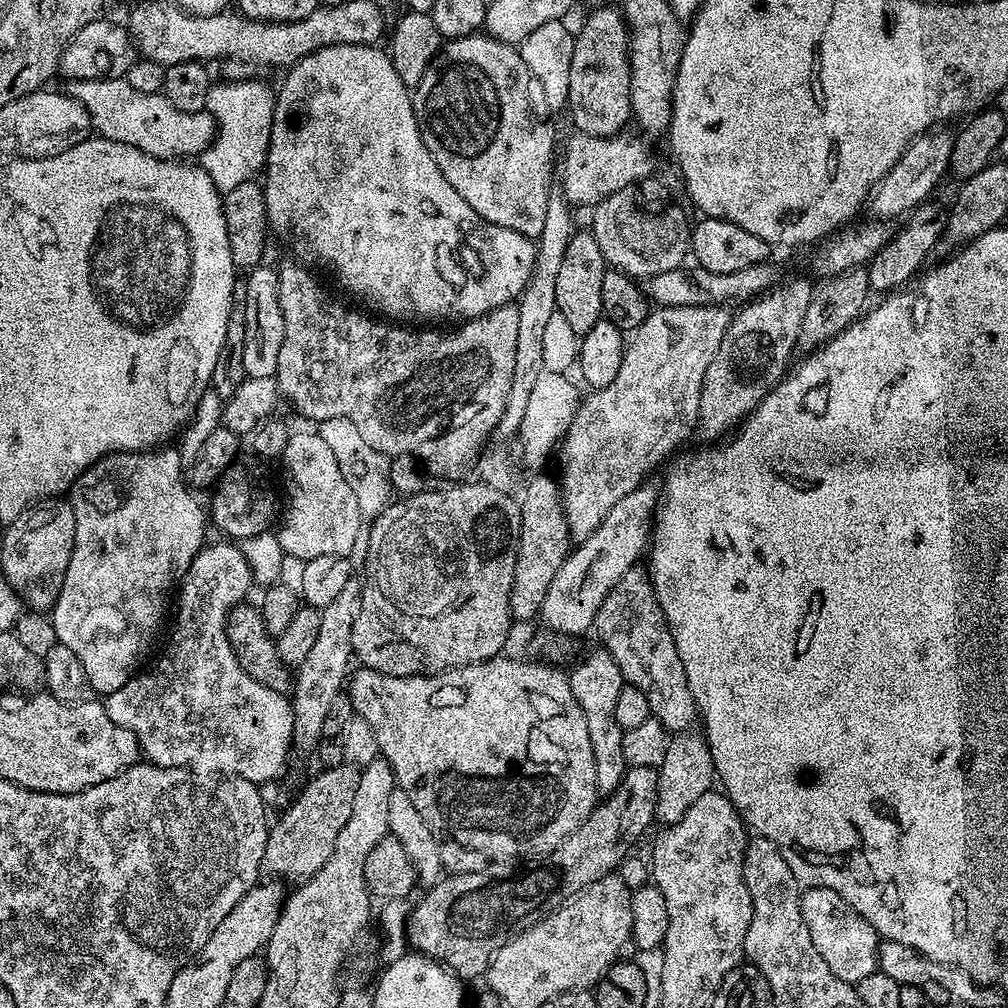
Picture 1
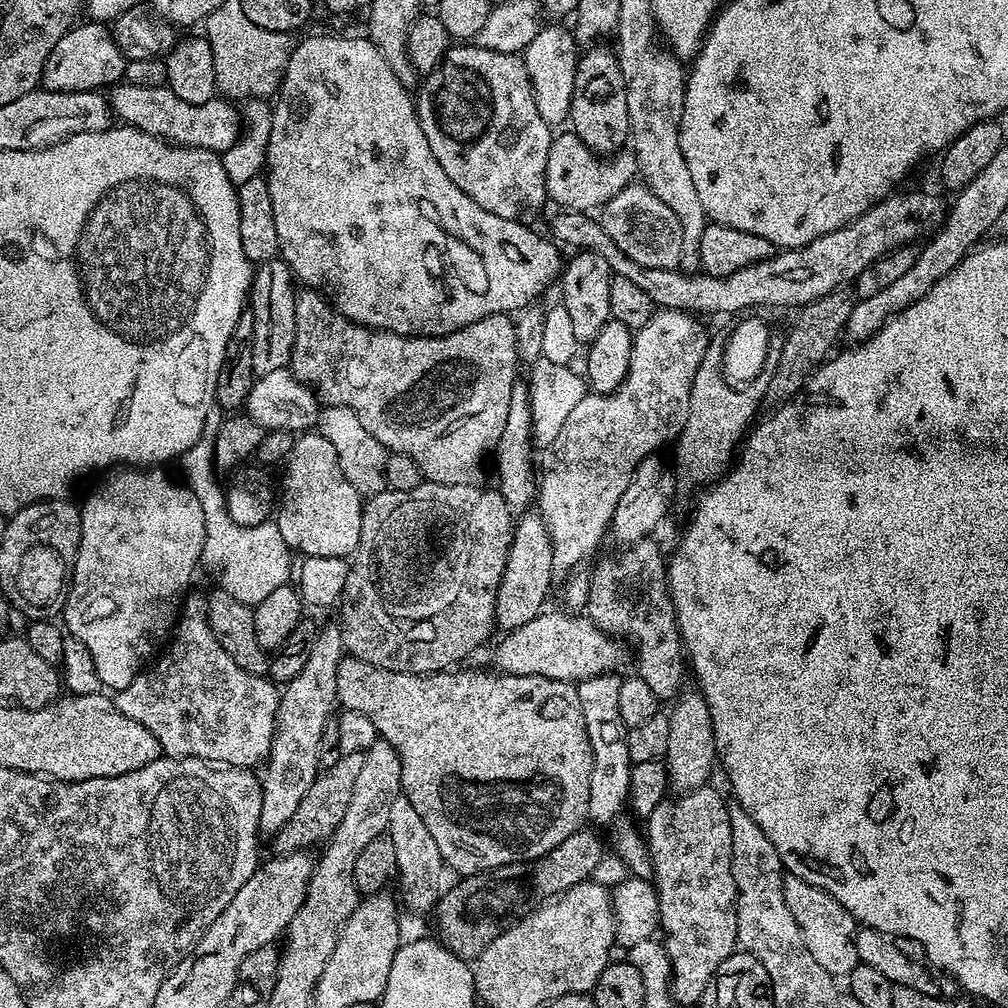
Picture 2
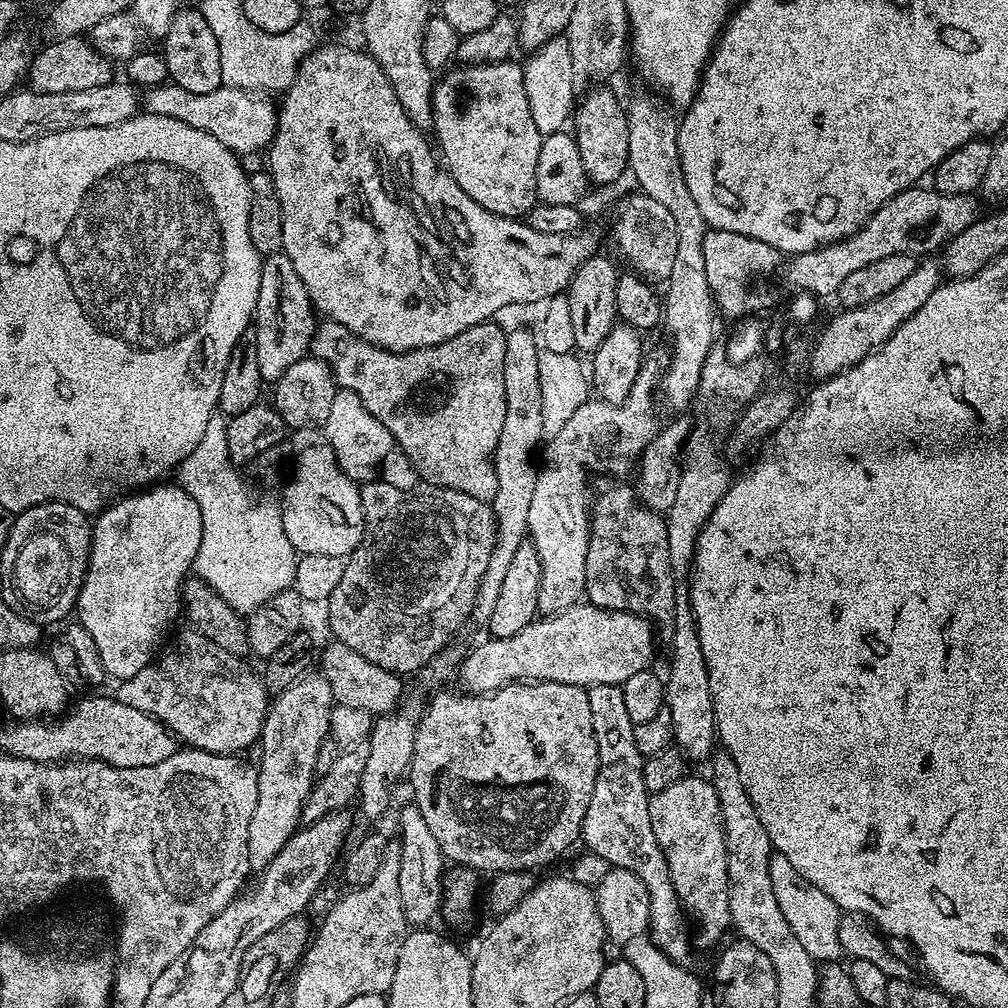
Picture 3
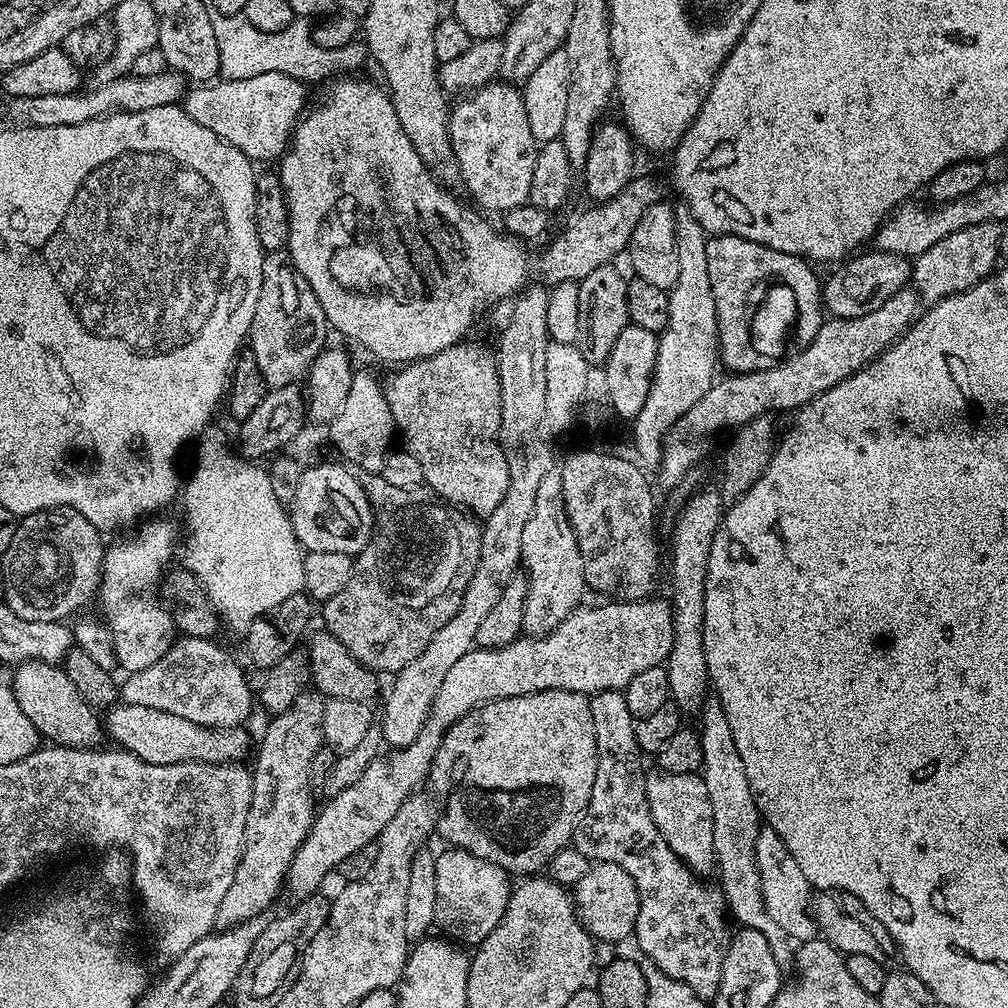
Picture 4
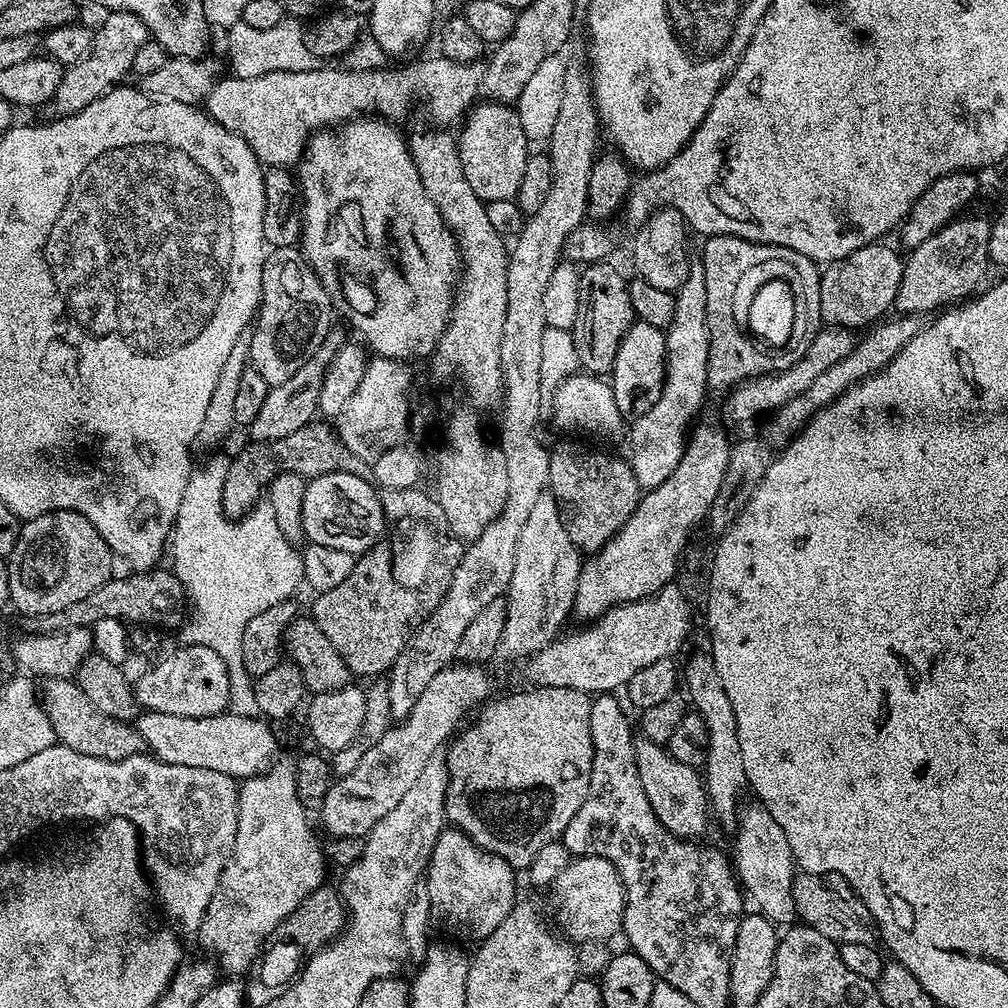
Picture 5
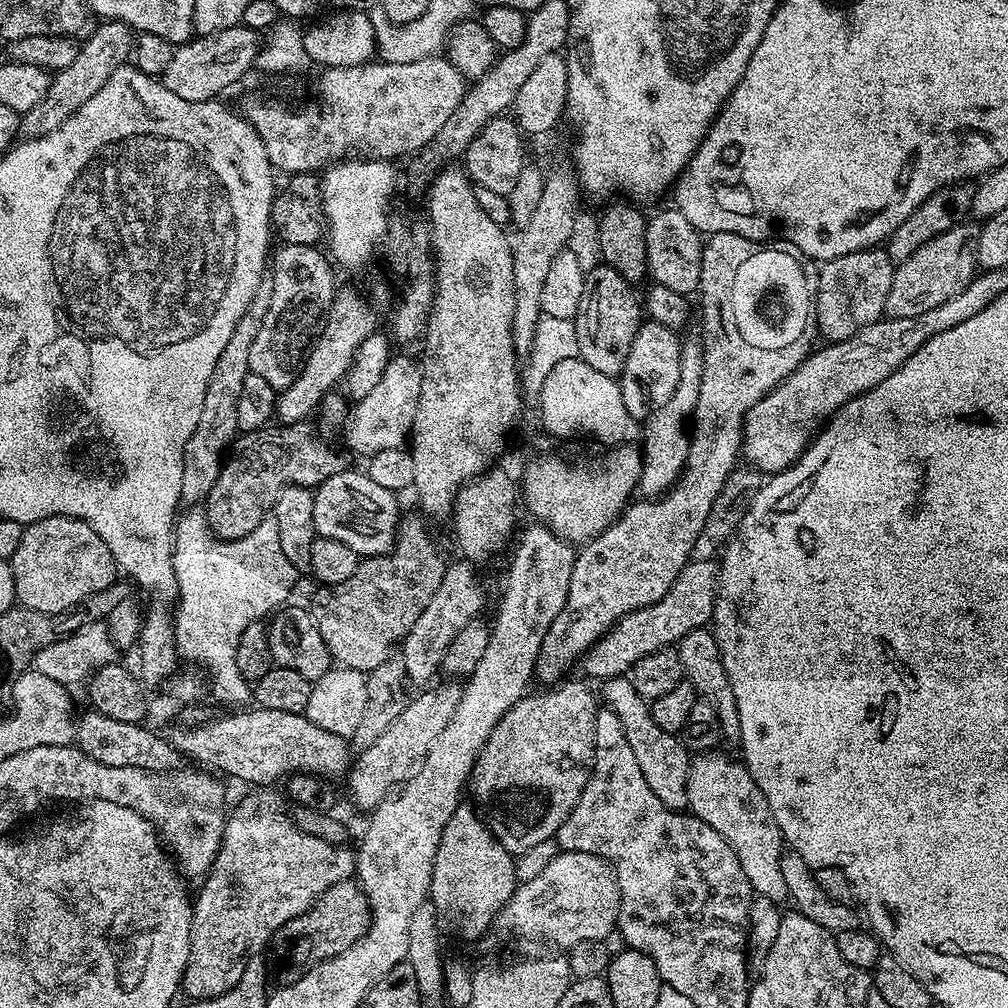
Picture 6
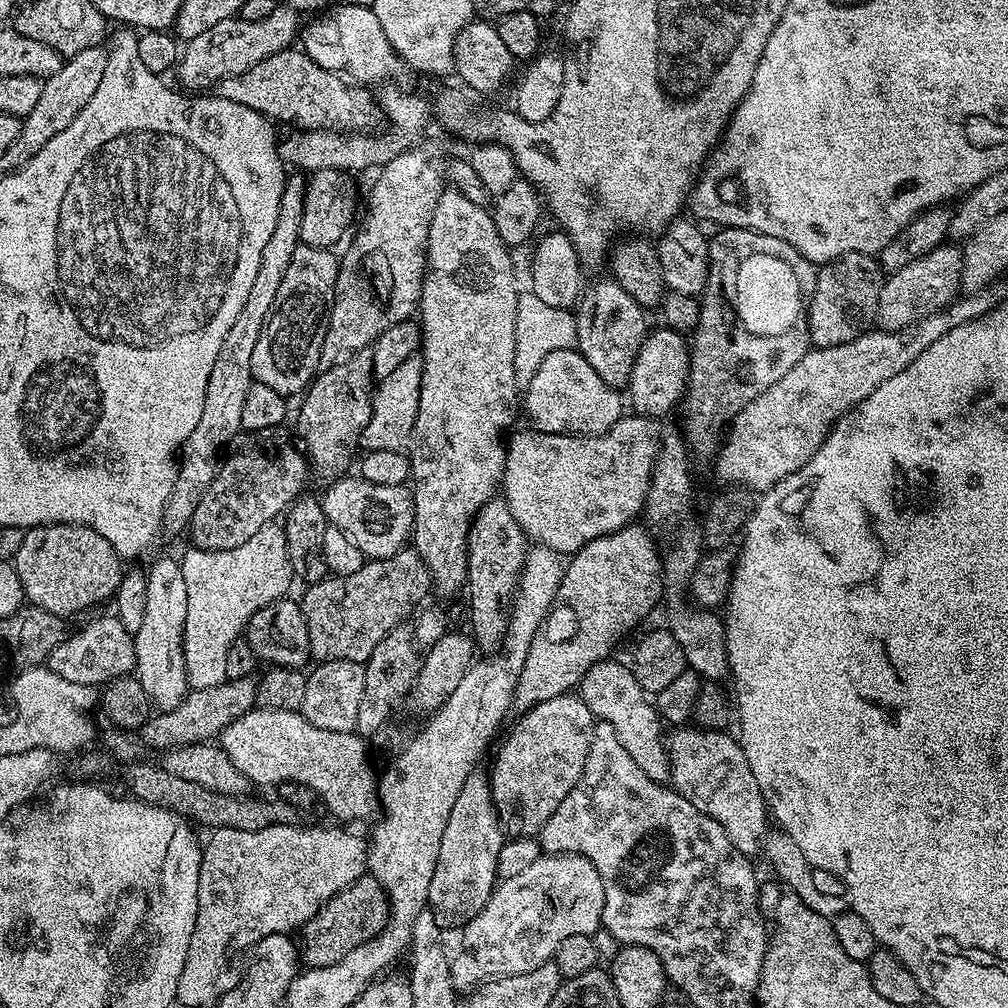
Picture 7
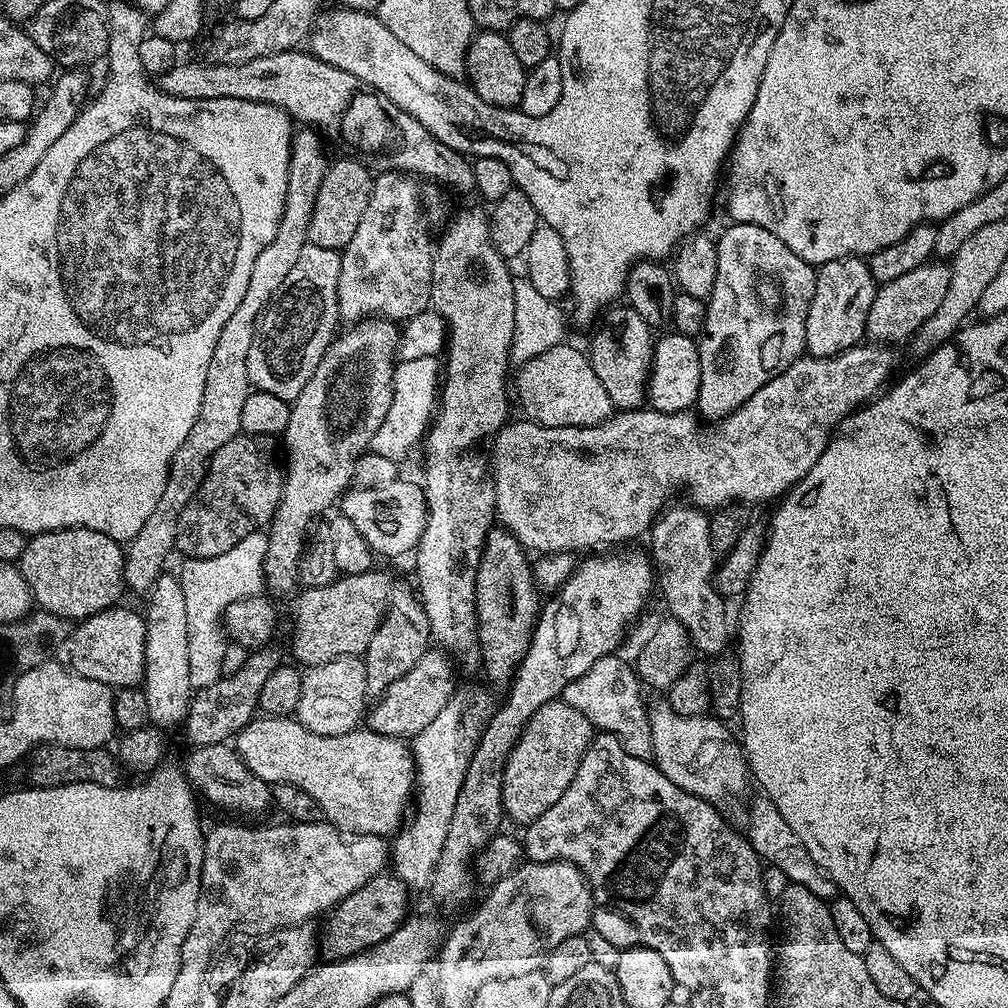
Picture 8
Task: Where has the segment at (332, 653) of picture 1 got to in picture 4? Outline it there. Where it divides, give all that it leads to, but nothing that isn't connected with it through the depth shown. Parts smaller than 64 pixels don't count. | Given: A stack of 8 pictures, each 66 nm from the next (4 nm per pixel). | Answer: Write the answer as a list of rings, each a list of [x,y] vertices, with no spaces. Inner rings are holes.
[[[306,690],[294,702],[294,706],[290,706],[290,710],[275,713],[269,722],[269,728],[266,730],[265,737],[258,742],[260,753],[256,756],[256,768],[251,769],[252,773],[252,797],[250,798],[250,814],[246,818],[246,830],[244,831],[244,851],[240,853],[240,865],[234,874],[234,882],[230,882],[230,890],[226,890],[226,898],[222,898],[222,906],[216,915],[217,921],[221,925],[231,926],[233,924],[241,924],[244,920],[253,920],[255,916],[264,916],[267,908],[271,906],[272,899],[279,894],[280,888],[285,887],[286,877],[288,875],[288,867],[294,858],[294,854],[298,850],[298,846],[302,846],[302,842],[306,838],[308,831],[312,829],[312,821],[314,819],[314,804],[312,808],[312,791],[313,785],[310,783],[310,762],[314,758],[314,754],[318,754],[318,750],[324,744],[324,731],[320,729],[322,726],[322,714],[326,700],[319,692],[315,690]]]

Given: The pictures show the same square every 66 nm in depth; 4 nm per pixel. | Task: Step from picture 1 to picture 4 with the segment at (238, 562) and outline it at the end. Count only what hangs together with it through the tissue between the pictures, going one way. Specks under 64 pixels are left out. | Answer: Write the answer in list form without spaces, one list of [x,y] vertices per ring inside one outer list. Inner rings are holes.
[[[181,635],[172,649],[154,666],[146,666],[146,670],[138,670],[127,677],[128,681],[118,688],[123,703],[134,706],[150,706],[150,710],[166,710],[166,714],[178,714],[178,718],[186,718],[186,722],[196,722],[198,726],[207,728],[238,728],[249,719],[254,709],[254,688],[248,685],[240,664],[224,648],[216,645],[217,641],[203,636]]]

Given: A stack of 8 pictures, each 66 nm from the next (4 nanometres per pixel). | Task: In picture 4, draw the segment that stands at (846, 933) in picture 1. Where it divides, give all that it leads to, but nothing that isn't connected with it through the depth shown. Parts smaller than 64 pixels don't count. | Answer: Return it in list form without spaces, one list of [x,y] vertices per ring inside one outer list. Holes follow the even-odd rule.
[[[767,826],[761,827],[756,839],[756,865],[758,878],[762,886],[762,898],[770,918],[782,926],[782,930],[793,942],[803,942],[817,935],[816,920],[812,916],[814,889],[806,874],[794,862],[794,854],[786,850],[786,842],[778,838],[778,834]]]

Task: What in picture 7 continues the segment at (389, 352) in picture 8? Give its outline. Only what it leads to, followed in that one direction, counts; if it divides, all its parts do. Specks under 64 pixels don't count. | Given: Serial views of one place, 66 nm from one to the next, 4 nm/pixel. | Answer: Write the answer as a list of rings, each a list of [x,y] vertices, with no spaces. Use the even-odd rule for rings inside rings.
[[[364,350],[353,352],[336,364],[327,365],[303,393],[304,401],[301,402],[300,413],[296,416],[294,432],[311,471],[315,475],[317,472],[324,482],[343,477],[351,469],[348,468],[351,464],[353,467],[356,448],[361,447],[360,435],[370,422],[373,395],[372,358]]]

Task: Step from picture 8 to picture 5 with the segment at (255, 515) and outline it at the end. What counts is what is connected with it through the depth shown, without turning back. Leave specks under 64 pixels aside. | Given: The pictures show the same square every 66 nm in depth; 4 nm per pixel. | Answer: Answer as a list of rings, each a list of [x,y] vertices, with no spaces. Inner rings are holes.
[[[317,418],[312,420],[303,428],[294,431],[286,438],[280,438],[271,442],[251,441],[249,445],[230,460],[229,470],[227,472],[223,488],[223,510],[224,514],[231,519],[237,519],[250,511],[254,505],[261,501],[263,494],[267,491],[268,485],[278,472],[298,472],[304,479],[320,477],[326,473],[350,473],[354,477],[360,477],[366,481],[373,481],[373,470],[371,463],[353,454],[347,449],[346,444],[342,442],[340,436],[336,434],[335,427],[326,420]]]

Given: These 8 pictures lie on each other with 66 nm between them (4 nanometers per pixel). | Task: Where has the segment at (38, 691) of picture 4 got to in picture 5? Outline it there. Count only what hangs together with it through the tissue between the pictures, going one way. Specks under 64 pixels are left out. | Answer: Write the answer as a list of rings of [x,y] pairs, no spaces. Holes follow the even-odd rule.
[[[48,678],[42,684],[42,703],[50,718],[50,726],[59,743],[70,750],[78,750],[78,754],[90,754],[94,758],[121,760],[131,756],[139,756],[145,751],[144,740],[131,723],[110,718],[110,714],[102,714],[86,694],[77,686],[75,679]]]

